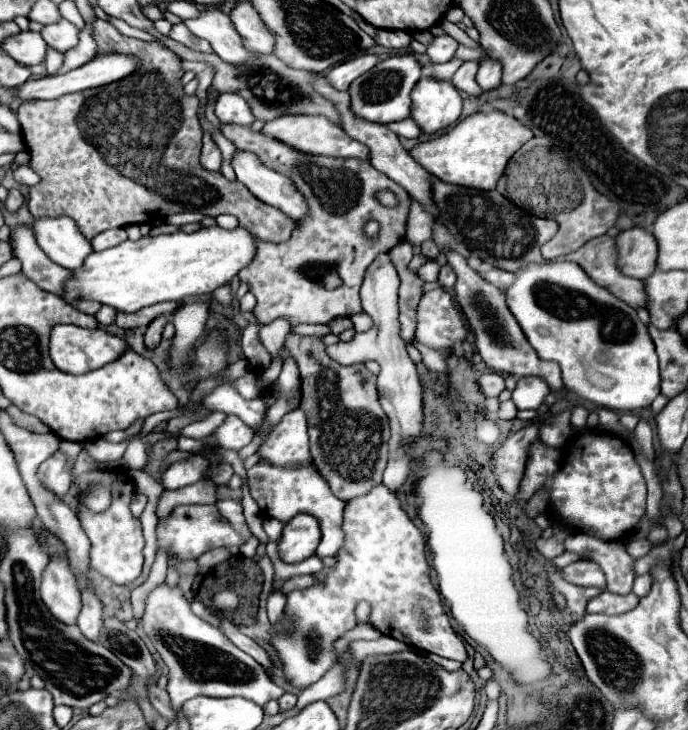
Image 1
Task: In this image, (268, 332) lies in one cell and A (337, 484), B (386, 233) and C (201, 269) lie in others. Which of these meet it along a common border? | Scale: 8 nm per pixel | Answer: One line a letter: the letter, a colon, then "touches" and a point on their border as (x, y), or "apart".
A: touches (286, 338)
B: touches (276, 318)
C: apart

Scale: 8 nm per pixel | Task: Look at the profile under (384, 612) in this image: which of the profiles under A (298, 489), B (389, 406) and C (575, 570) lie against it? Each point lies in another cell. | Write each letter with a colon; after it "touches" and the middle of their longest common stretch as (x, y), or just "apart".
A: touches (342, 530)
B: touches (389, 489)
C: apart

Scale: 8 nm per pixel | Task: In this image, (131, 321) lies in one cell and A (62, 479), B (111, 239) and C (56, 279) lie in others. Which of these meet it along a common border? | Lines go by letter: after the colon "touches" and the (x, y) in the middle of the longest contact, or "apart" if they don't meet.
A: apart
B: apart
C: apart

